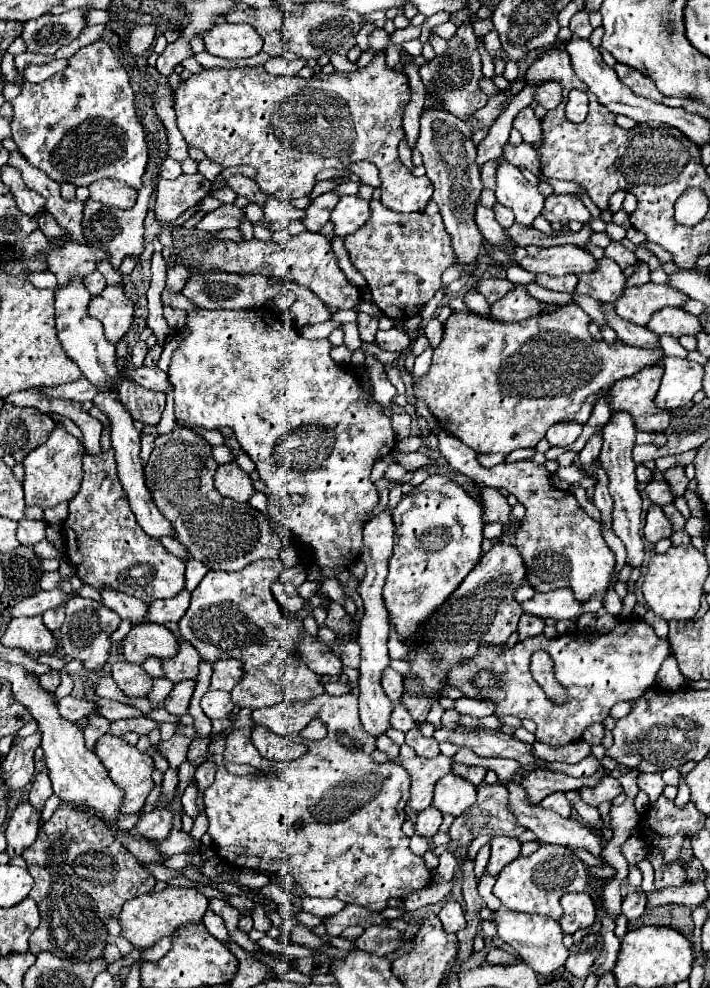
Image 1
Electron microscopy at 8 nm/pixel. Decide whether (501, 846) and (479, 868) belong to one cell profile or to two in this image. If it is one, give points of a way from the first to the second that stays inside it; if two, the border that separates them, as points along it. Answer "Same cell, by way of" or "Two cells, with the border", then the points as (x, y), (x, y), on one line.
Two cells, with the border (486, 872), (486, 865), (488, 864), (491, 855), (491, 847), (489, 844)

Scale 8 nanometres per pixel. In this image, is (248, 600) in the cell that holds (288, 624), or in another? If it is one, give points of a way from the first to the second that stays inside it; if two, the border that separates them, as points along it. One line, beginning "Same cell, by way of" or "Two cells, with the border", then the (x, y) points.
Same cell, by way of (251, 614)

